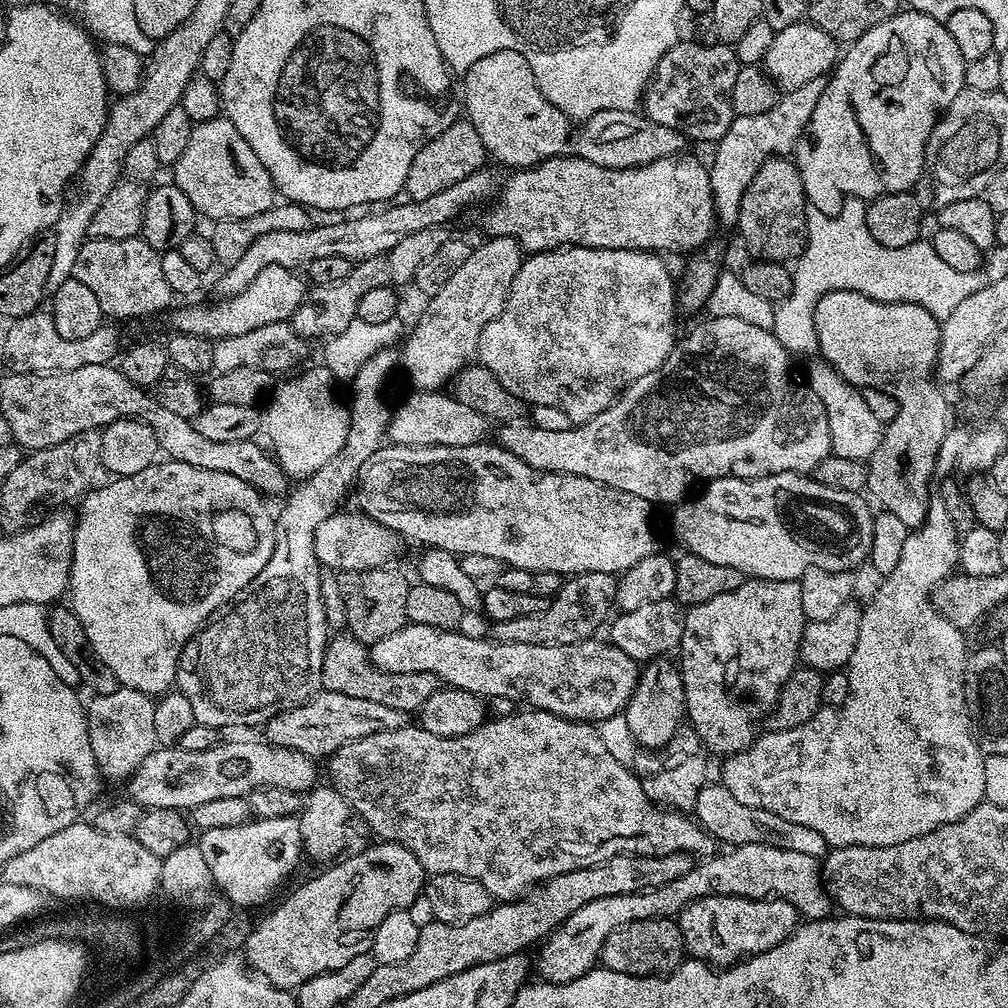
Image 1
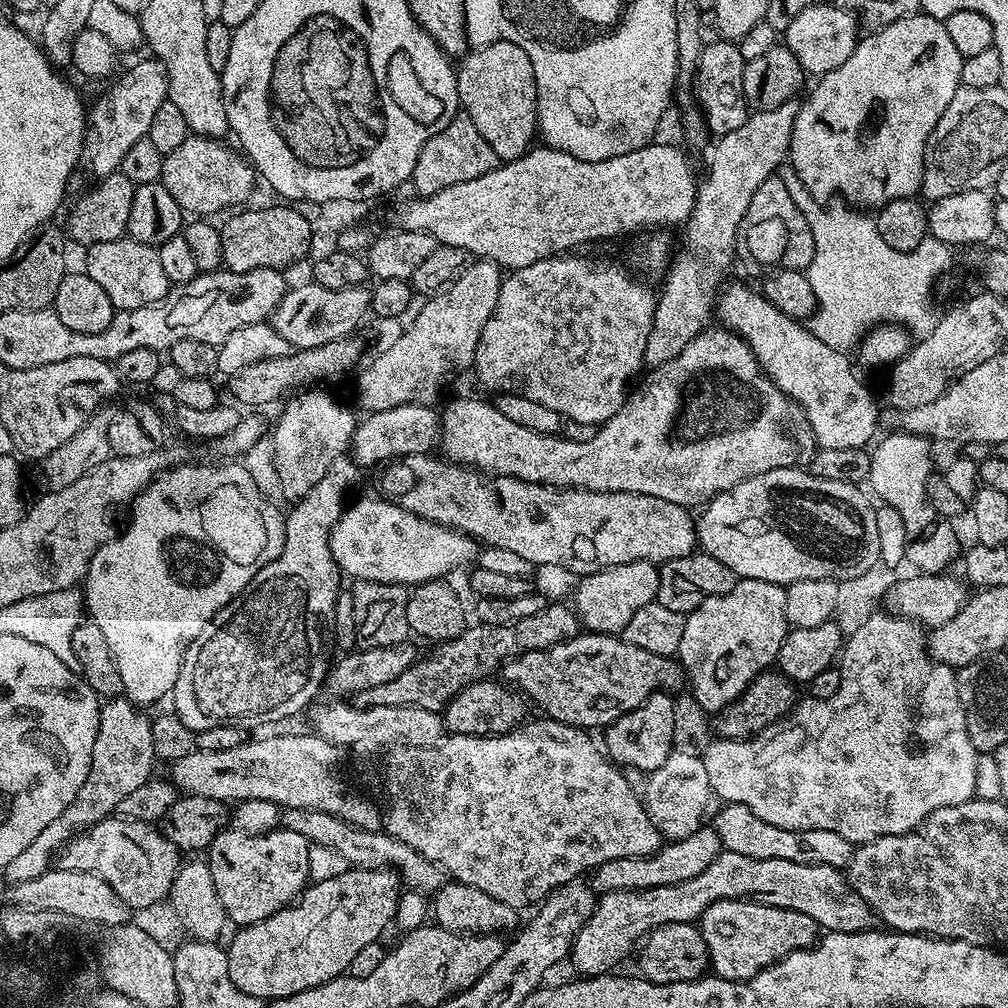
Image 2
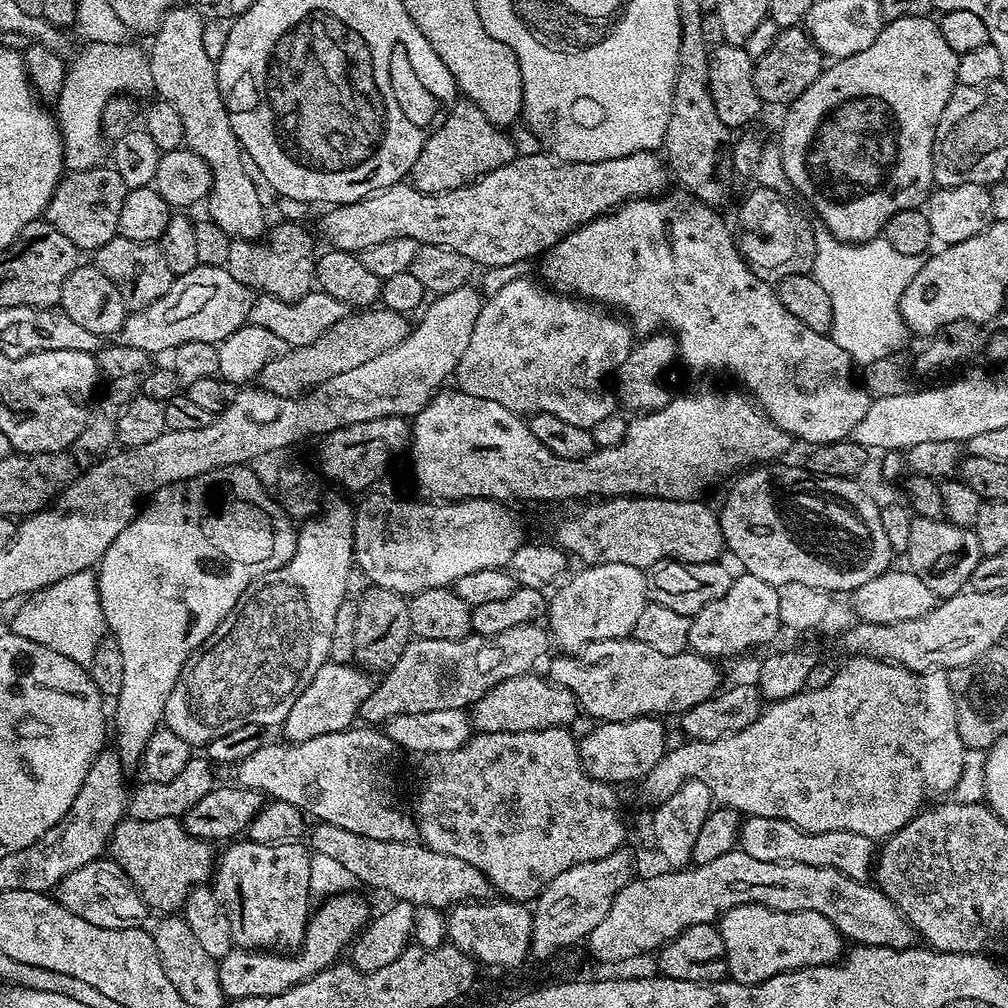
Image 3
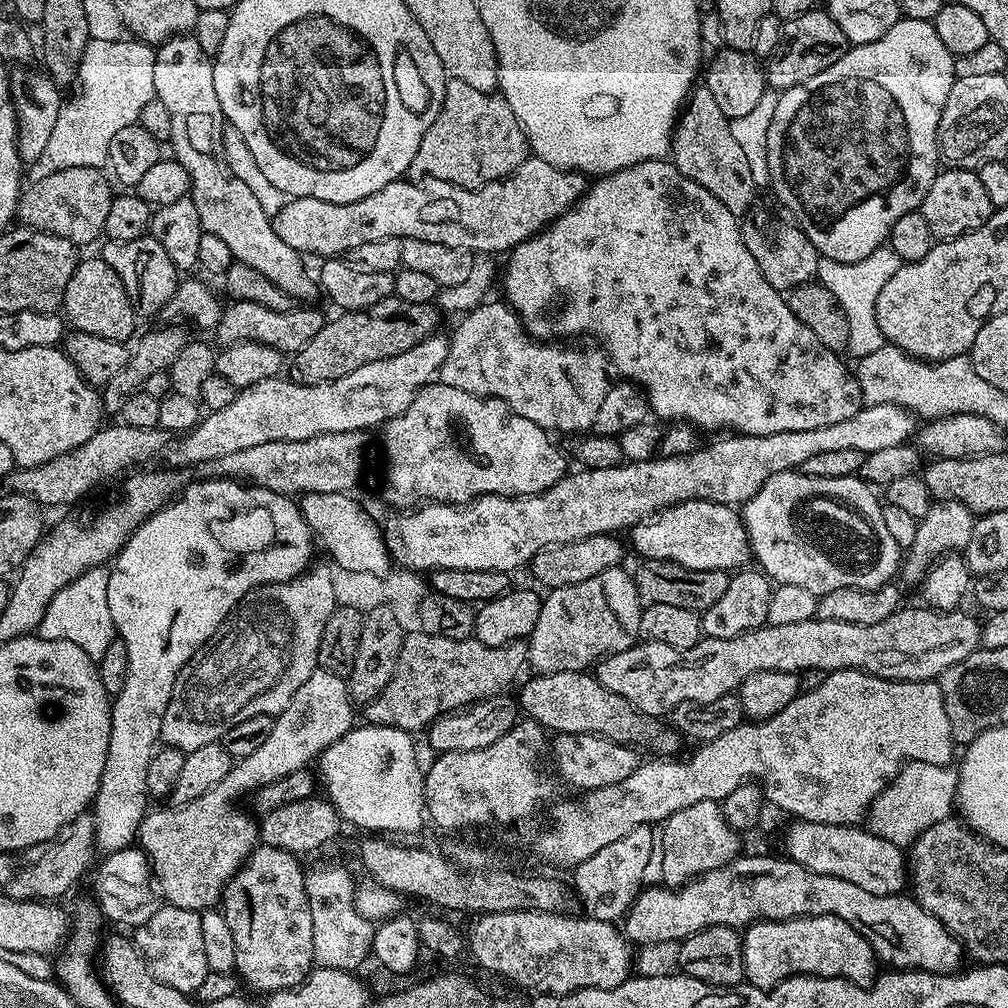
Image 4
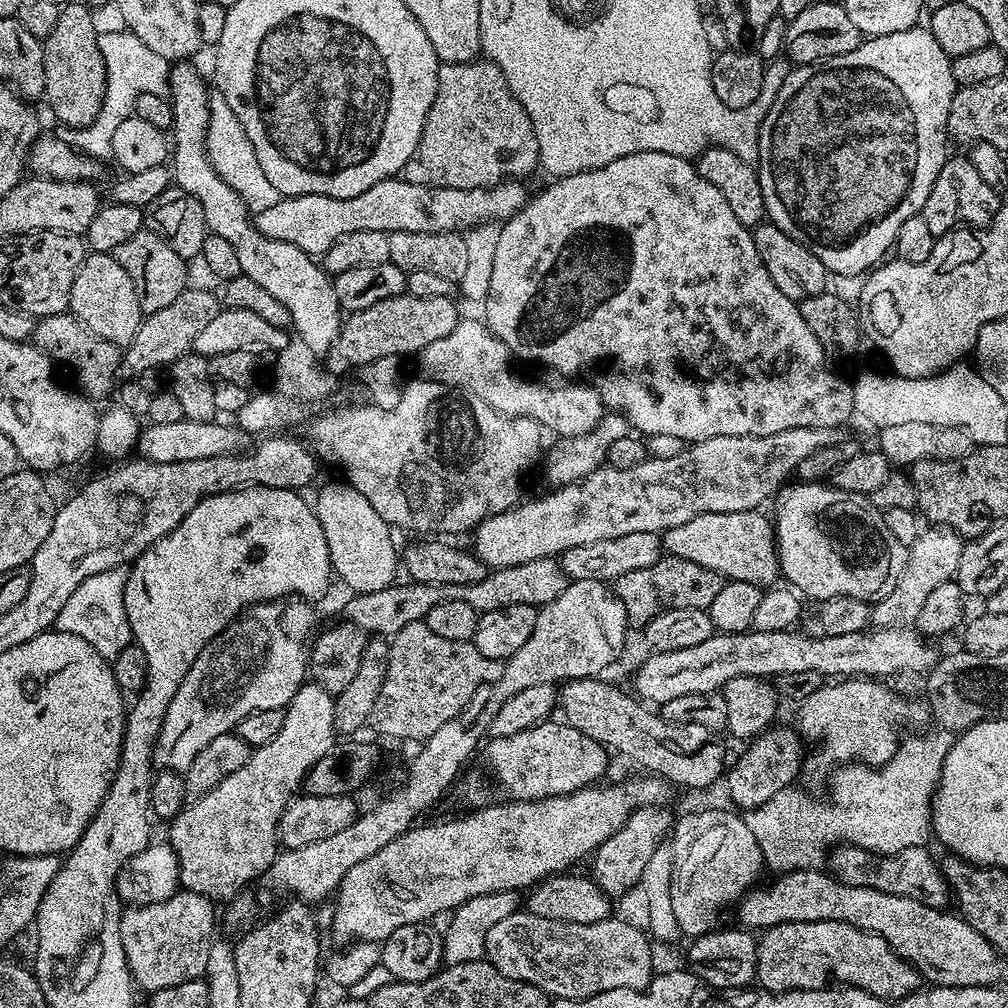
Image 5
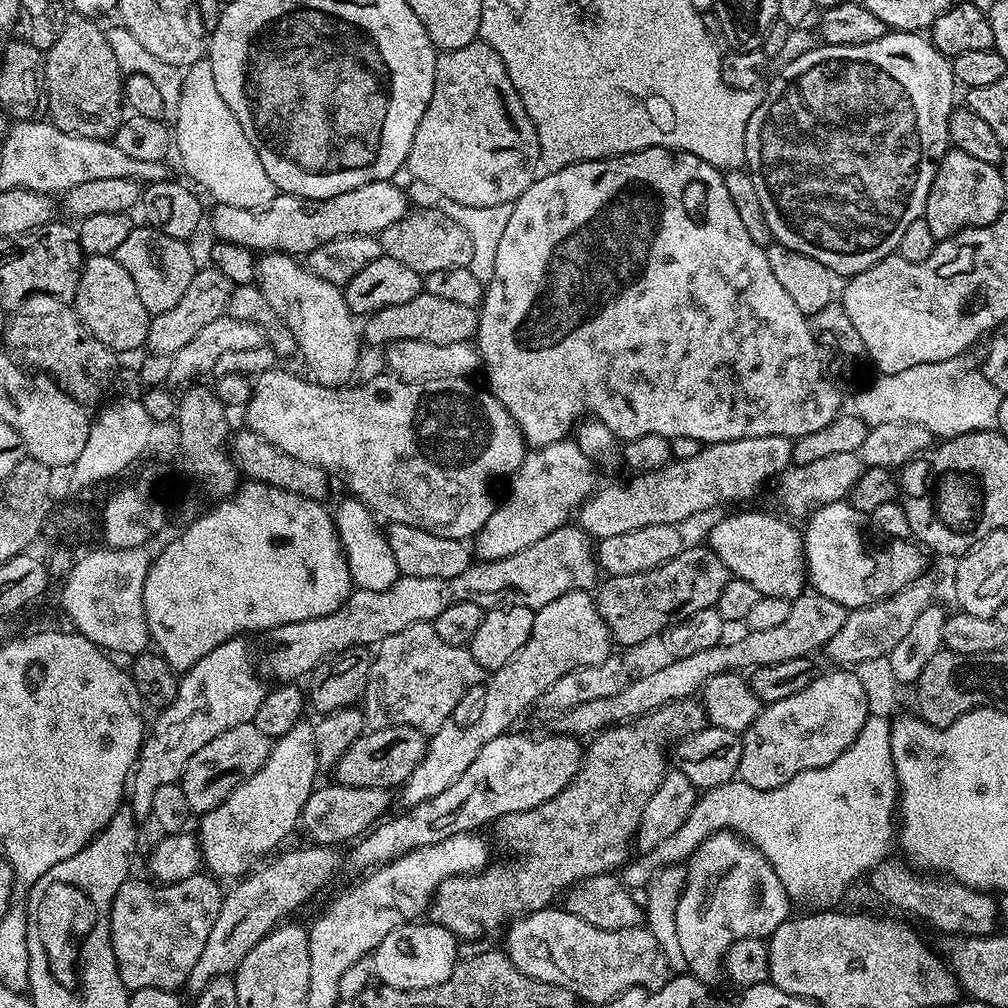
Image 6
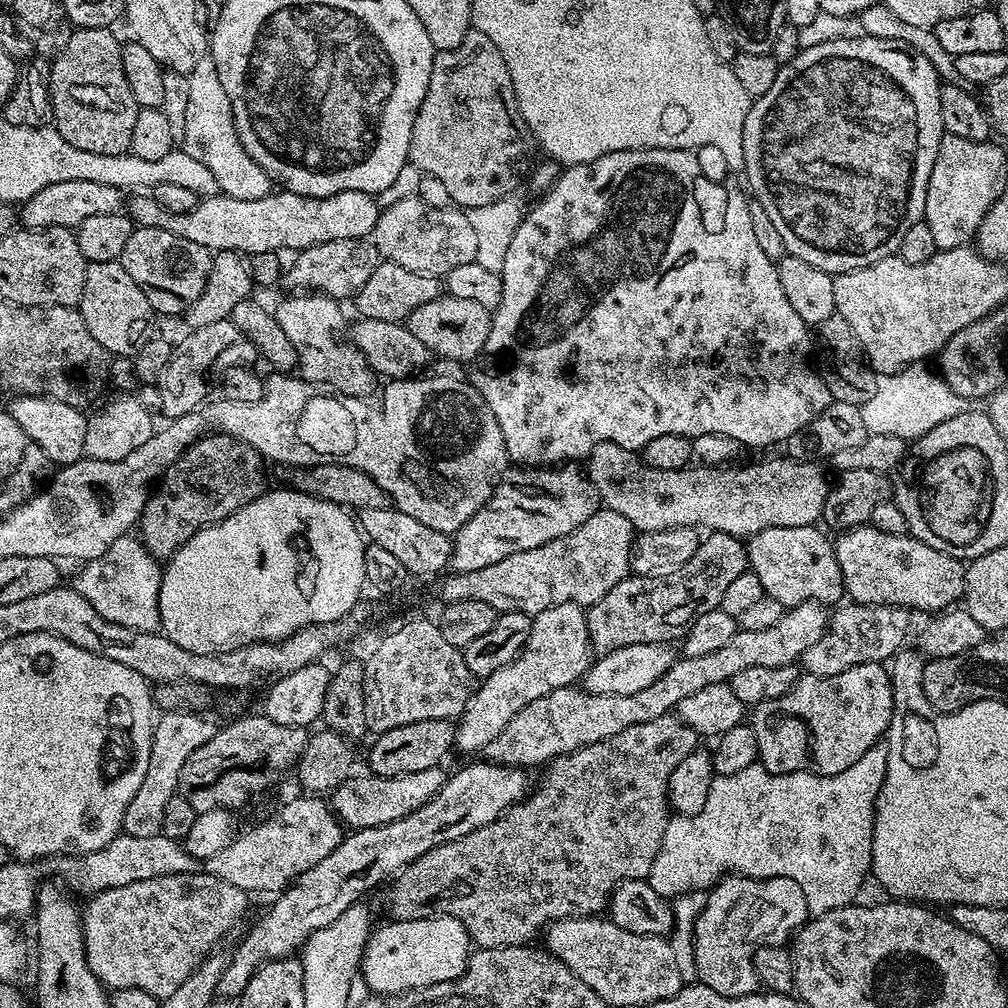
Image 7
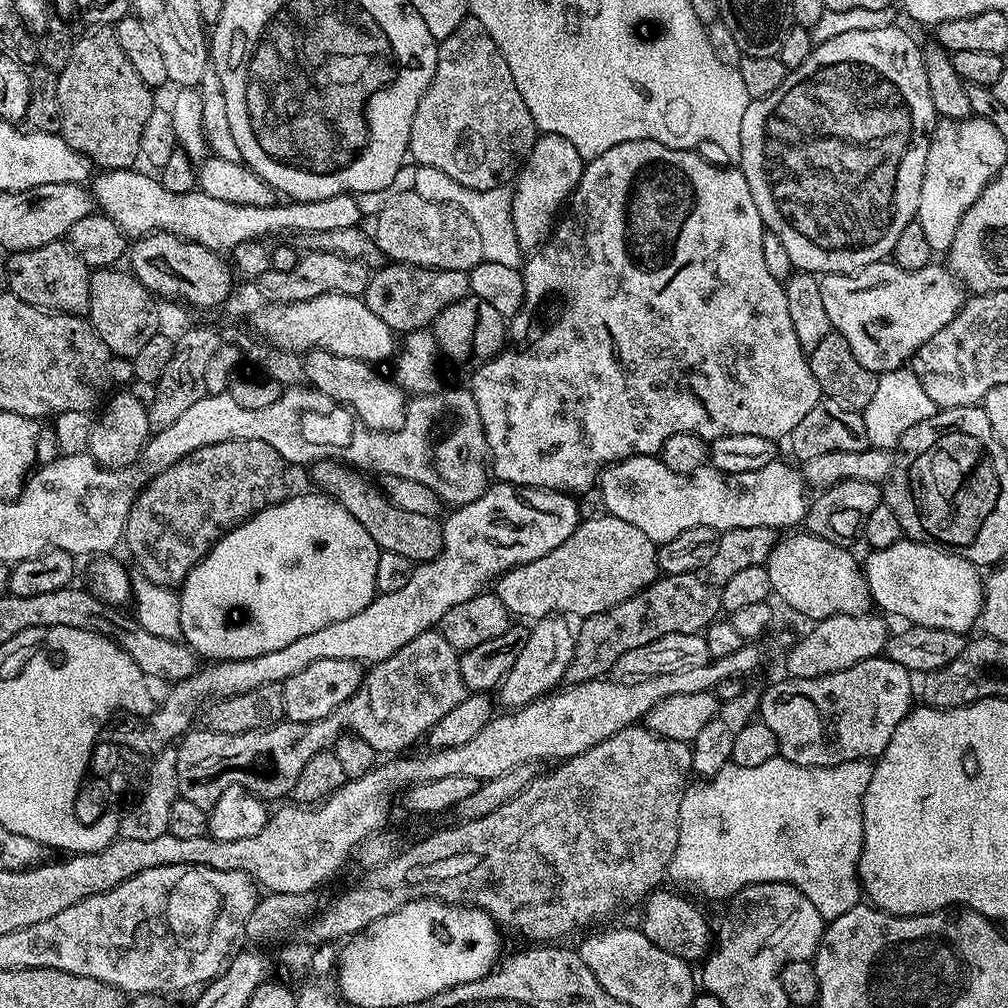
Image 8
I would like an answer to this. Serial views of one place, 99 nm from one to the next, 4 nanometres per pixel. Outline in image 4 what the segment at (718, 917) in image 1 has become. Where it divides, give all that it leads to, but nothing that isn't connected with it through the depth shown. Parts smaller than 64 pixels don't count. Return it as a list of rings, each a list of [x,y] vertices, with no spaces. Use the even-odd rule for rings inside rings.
[[[837,916],[758,920],[743,929],[741,944],[744,980],[754,988],[773,988],[790,976],[825,976],[871,988],[878,975],[878,957],[870,942]]]

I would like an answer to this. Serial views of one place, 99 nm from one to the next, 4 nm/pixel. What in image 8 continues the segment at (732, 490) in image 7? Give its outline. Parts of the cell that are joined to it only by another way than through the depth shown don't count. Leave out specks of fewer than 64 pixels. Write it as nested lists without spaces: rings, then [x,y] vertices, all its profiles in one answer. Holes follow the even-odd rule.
[[[627,456],[625,460],[608,464],[600,470],[598,489],[600,488],[600,496],[604,499],[603,511],[607,515],[622,518],[622,522],[630,522],[630,526],[638,526],[638,530],[642,530],[642,534],[646,534],[646,538],[650,538],[657,546],[698,526],[706,526],[717,533],[746,526],[783,530],[803,521],[804,515],[808,513],[810,495],[808,496],[809,489],[806,487],[803,471],[799,467],[791,468],[790,465],[783,464],[782,460],[774,459],[760,470],[746,470],[742,474],[701,470],[690,476],[683,476],[674,474],[674,470],[670,470],[670,466],[666,466],[656,456]]]

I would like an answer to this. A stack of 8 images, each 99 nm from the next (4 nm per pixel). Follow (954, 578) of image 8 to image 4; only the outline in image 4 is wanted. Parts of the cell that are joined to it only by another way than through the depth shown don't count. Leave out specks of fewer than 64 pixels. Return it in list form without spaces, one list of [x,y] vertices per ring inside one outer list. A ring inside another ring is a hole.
[[[793,470],[766,478],[762,490],[742,505],[748,541],[759,571],[776,584],[793,584],[810,590],[817,598],[830,590],[861,588],[874,590],[893,583],[892,575],[902,568],[902,549],[886,531],[882,519],[881,501],[876,501],[873,489],[859,475],[846,478],[814,478]]]

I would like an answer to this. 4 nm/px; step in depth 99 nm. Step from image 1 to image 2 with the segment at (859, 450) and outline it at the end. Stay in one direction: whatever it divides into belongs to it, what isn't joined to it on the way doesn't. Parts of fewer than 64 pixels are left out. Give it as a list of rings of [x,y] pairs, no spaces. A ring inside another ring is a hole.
[[[732,284],[728,289],[717,295],[714,303],[714,316],[721,325],[737,332],[750,346],[756,360],[765,374],[782,390],[794,403],[804,407],[806,418],[810,422],[810,430],[814,434],[817,445],[830,450],[850,450],[862,448],[873,443],[876,432],[876,404],[868,393],[868,388],[856,377],[849,357],[843,352],[834,350],[834,346],[826,346],[822,338],[813,334],[811,327],[801,321],[790,318],[769,302],[763,291],[747,288],[744,284]]]

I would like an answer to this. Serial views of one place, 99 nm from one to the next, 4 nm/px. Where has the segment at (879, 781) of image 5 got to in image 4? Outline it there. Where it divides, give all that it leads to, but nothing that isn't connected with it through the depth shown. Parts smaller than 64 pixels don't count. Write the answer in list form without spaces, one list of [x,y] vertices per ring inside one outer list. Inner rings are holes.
[[[914,760],[890,781],[878,794],[871,808],[868,809],[866,827],[878,838],[894,842],[899,848],[907,849],[930,826],[949,819],[957,807],[956,791],[960,777],[957,769],[942,764],[931,764]]]

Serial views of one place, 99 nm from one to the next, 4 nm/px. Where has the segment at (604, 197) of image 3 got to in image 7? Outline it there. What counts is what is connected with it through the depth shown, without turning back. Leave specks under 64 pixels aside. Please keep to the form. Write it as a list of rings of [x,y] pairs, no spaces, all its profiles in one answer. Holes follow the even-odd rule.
[[[272,190],[262,198],[253,201],[242,201],[240,198],[225,194],[213,194],[196,201],[196,208],[189,212],[167,212],[155,198],[148,194],[136,194],[132,200],[130,215],[137,225],[146,228],[165,228],[182,238],[190,238],[190,242],[198,242],[198,246],[207,248],[213,253],[234,250],[249,257],[263,252],[276,252],[280,248],[309,248],[318,246],[322,242],[338,242],[338,238],[371,237],[376,229],[376,219],[380,216],[381,205],[376,205],[371,195],[366,192],[346,190],[333,196],[303,196],[297,192],[287,190]]]

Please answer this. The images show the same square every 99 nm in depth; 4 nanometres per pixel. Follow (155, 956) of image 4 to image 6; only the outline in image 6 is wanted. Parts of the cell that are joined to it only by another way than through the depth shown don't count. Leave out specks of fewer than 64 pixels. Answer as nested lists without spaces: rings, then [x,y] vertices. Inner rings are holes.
[[[208,874],[182,878],[182,882],[173,884],[145,880],[128,879],[112,903],[110,922],[116,965],[129,990],[146,986],[180,990],[187,985],[194,962],[202,958],[202,946],[210,938],[210,926],[218,918],[225,893]]]

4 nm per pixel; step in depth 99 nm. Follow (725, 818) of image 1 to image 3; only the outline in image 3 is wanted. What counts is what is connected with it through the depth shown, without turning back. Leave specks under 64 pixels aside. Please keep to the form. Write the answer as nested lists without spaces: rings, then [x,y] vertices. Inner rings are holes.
[[[747,817],[740,826],[738,848],[758,862],[833,868],[855,880],[867,881],[874,872],[874,841],[870,838],[853,832],[807,832],[782,818]]]

